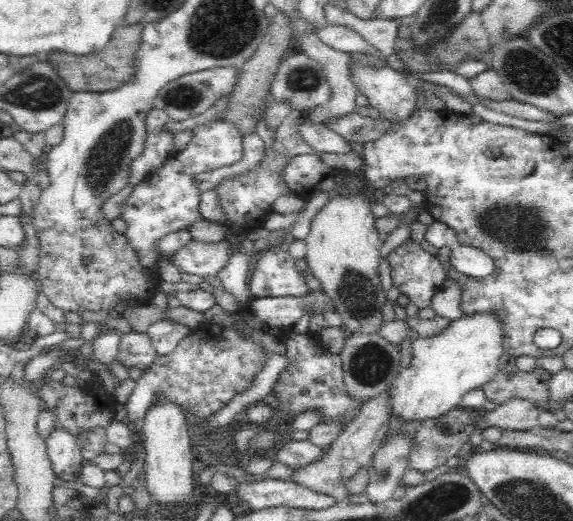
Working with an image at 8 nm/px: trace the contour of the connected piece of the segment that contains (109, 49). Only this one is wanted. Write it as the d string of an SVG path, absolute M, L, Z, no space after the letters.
M142 23L120 25L112 34L112 39L98 53L76 55L58 51L48 53L44 57L56 67L58 75L64 79L72 92L114 90L133 77L133 62L136 51L142 43L143 29L144 24Z

